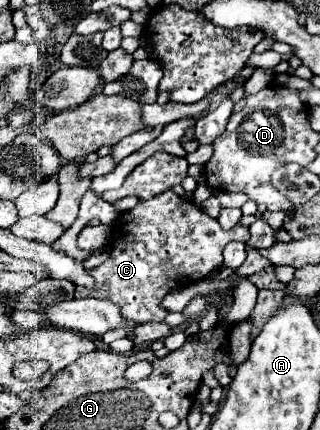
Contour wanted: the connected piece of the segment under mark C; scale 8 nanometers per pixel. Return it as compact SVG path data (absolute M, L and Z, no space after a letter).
M167 190L151 200L139 200L137 206L129 210L129 216L127 212L121 212L113 232L115 240L111 236L109 244L111 256L91 270L95 290L77 286L75 298L111 300L137 324L165 320L169 312L161 306L161 302L171 290L211 276L217 268L221 268L221 252L229 242L247 242L251 238L249 228L241 224L225 232L215 218L201 210L199 204L177 196L173 190Z

